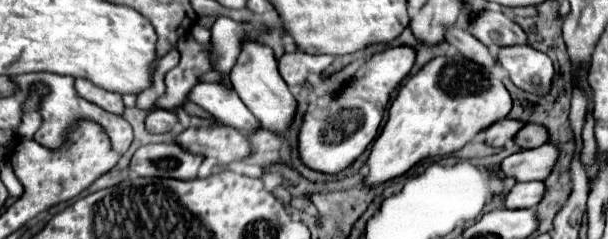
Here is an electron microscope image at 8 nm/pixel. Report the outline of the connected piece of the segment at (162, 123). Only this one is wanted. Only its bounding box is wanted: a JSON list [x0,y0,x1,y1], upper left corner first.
[147,110,177,134]

